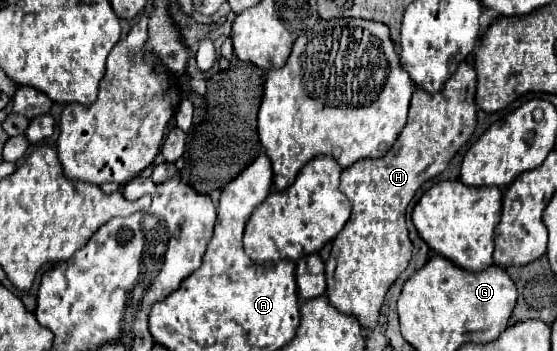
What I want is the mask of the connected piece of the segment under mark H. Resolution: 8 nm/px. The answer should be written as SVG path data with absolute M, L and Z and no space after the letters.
M462 62L454 76L450 76L448 84L438 94L426 94L422 88L416 88L410 102L408 122L394 142L394 146L386 152L386 156L378 160L360 160L358 164L342 170L340 190L346 194L352 216L344 230L334 238L330 258L326 260L326 298L328 302L340 310L342 314L354 316L362 328L376 328L380 308L388 288L394 280L408 268L412 258L412 242L406 230L406 208L414 198L416 190L430 178L438 176L446 170L454 154L472 138L476 128L476 70L472 64Z

